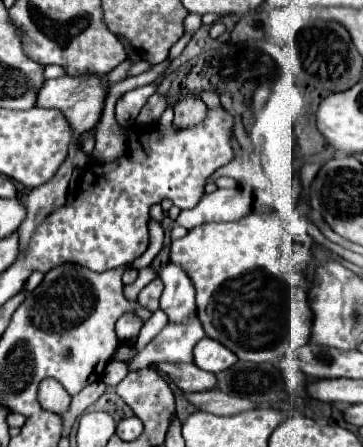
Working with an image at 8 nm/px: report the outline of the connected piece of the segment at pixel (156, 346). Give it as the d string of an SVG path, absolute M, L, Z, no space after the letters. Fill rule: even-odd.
M193 316L185 324L167 324L161 330L161 334L129 362L129 370L143 368L155 362L171 362L171 364L187 362L189 364L193 362L193 348L201 338L205 338L205 332L197 316Z

